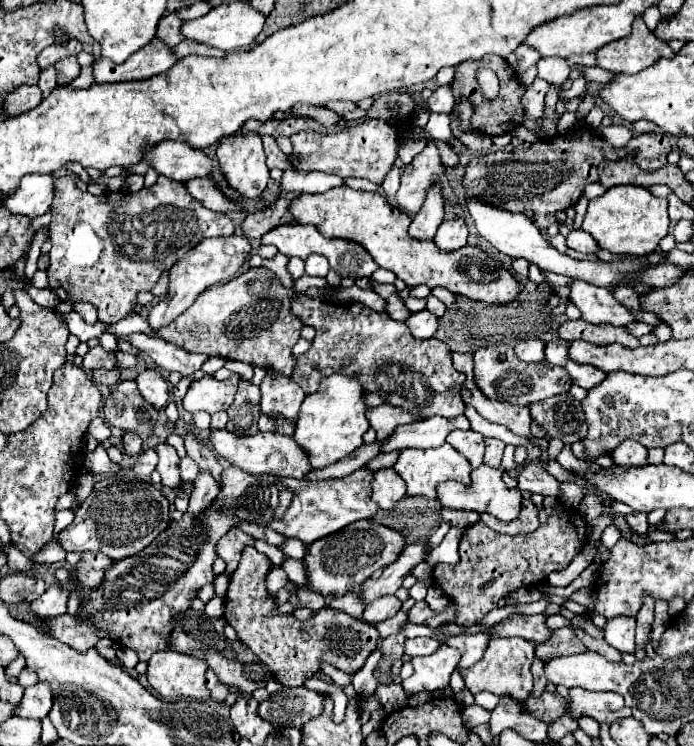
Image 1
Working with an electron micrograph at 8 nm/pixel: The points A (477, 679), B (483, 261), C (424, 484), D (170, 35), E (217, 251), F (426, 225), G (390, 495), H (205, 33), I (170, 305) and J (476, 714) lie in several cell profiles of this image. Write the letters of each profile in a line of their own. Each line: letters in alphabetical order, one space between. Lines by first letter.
A
B
C
D
E I
F
G
H
J

